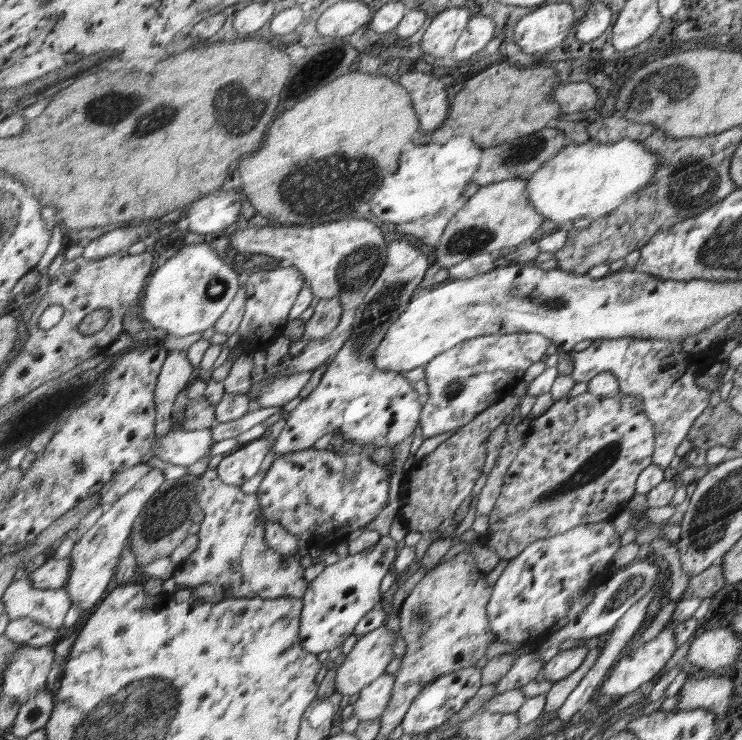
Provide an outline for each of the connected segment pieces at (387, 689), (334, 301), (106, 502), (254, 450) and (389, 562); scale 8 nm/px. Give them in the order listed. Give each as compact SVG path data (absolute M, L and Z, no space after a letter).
M384 673L378 676L374 682L360 690L360 698L349 712L360 721L380 719L388 707L393 684L394 675Z
M338 298L321 299L312 317L304 324L304 336L309 341L324 338L340 322L342 311Z
M140 463L134 468L128 468L124 472L120 472L116 478L112 478L108 484L106 484L102 493L102 504L98 506L86 519L82 520L82 524L78 526L78 538L84 537L86 533L90 532L90 529L98 523L100 518L112 509L115 502L118 502L123 496L126 496L138 482L141 482L142 478L146 478L152 472L152 466L148 464Z
M266 436L259 437L225 456L215 469L225 483L240 486L261 472L262 460L270 452L270 448Z
M381 536L379 541L365 550L340 559L327 566L308 585L304 594L300 638L303 646L312 654L328 652L341 647L348 636L367 612L379 606L382 600L380 582L390 572L401 544L389 536Z

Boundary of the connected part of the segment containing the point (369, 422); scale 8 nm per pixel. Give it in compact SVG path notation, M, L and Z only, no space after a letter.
M403 238L398 239L389 245L383 273L356 310L354 334L336 353L318 386L286 419L286 425L272 447L276 455L308 449L324 434L342 434L345 440L353 440L357 446L373 444L394 448L418 426L418 418L422 415L415 388L402 373L377 370L371 360L376 345L384 340L392 323L411 303L414 288L422 282L424 272L430 266L424 252Z

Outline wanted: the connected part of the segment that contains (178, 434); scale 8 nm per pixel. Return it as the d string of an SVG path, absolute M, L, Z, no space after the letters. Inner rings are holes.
M212 426L189 431L177 427L164 440L156 440L150 453L174 465L190 466L204 457L214 444Z

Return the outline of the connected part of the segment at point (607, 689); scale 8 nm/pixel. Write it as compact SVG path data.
M664 627L655 638L615 663L601 685L604 696L621 698L650 682L652 676L656 676L666 666L676 650L678 644L674 638L674 628Z

